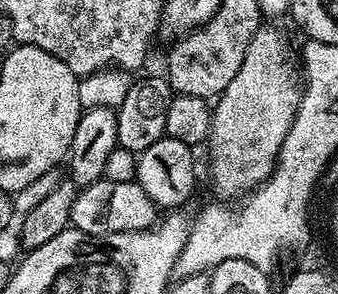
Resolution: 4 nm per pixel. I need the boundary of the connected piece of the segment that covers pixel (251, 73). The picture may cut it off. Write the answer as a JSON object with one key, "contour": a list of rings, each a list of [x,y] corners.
{"contour":[[[262,26],[255,34],[255,38],[251,38],[251,46],[247,46],[247,58],[243,58],[243,66],[239,66],[239,74],[235,74],[233,79],[227,86],[227,90],[223,90],[221,95],[216,97],[215,103],[212,105],[211,111],[213,117],[209,123],[209,138],[207,141],[207,149],[209,148],[209,176],[213,179],[213,188],[218,192],[220,199],[229,202],[232,196],[236,198],[244,197],[246,194],[252,193],[253,189],[257,188],[273,173],[273,167],[277,165],[277,159],[281,153],[283,140],[287,138],[287,130],[291,130],[293,119],[297,113],[298,106],[301,105],[301,93],[303,91],[303,68],[299,63],[299,52],[293,49],[293,44],[280,32],[277,28],[269,28]]]}

